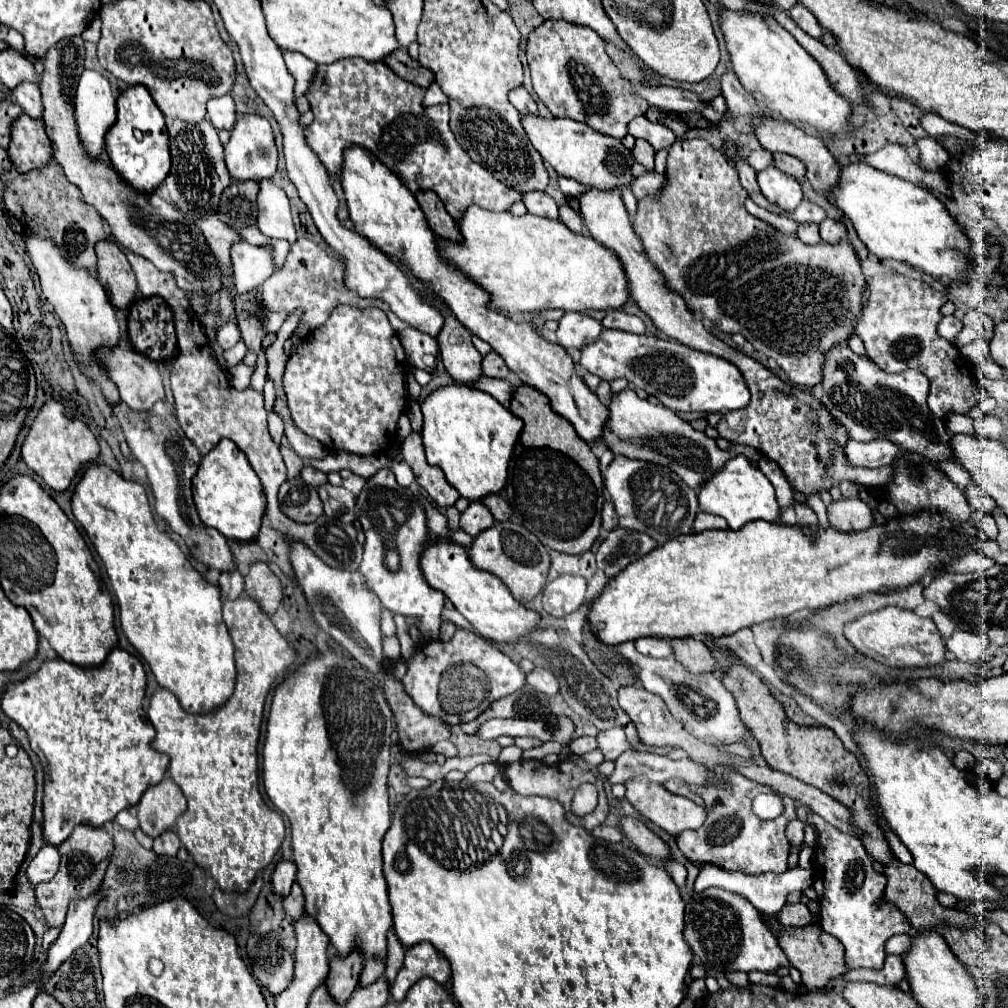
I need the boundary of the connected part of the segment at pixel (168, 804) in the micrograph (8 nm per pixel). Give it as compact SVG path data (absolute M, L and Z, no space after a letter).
M163 779L161 783L149 787L137 805L139 827L149 837L159 837L161 833L175 827L175 821L187 809L187 801L181 789L171 781Z

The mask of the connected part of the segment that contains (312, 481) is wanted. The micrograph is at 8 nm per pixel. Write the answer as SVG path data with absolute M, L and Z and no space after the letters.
M307 465L307 467L303 469L303 473L301 473L301 479L303 479L303 481L305 481L307 485L313 485L313 487L319 487L319 485L325 485L325 481L327 481L327 475Z

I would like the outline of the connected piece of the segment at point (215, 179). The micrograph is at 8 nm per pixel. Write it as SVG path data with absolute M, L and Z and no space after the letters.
M205 119L199 125L173 121L167 125L167 131L171 139L171 173L165 179L165 187L169 189L171 201L183 215L191 219L201 219L209 213L215 213L223 191L231 185L231 177L223 161L223 145L219 143L217 131Z

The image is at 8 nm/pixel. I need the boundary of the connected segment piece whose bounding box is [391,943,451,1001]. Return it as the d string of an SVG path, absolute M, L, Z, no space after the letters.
M419 943L405 951L405 963L391 989L393 999L403 1001L409 987L421 977L433 977L439 983L445 983L451 977L449 961L431 943Z

